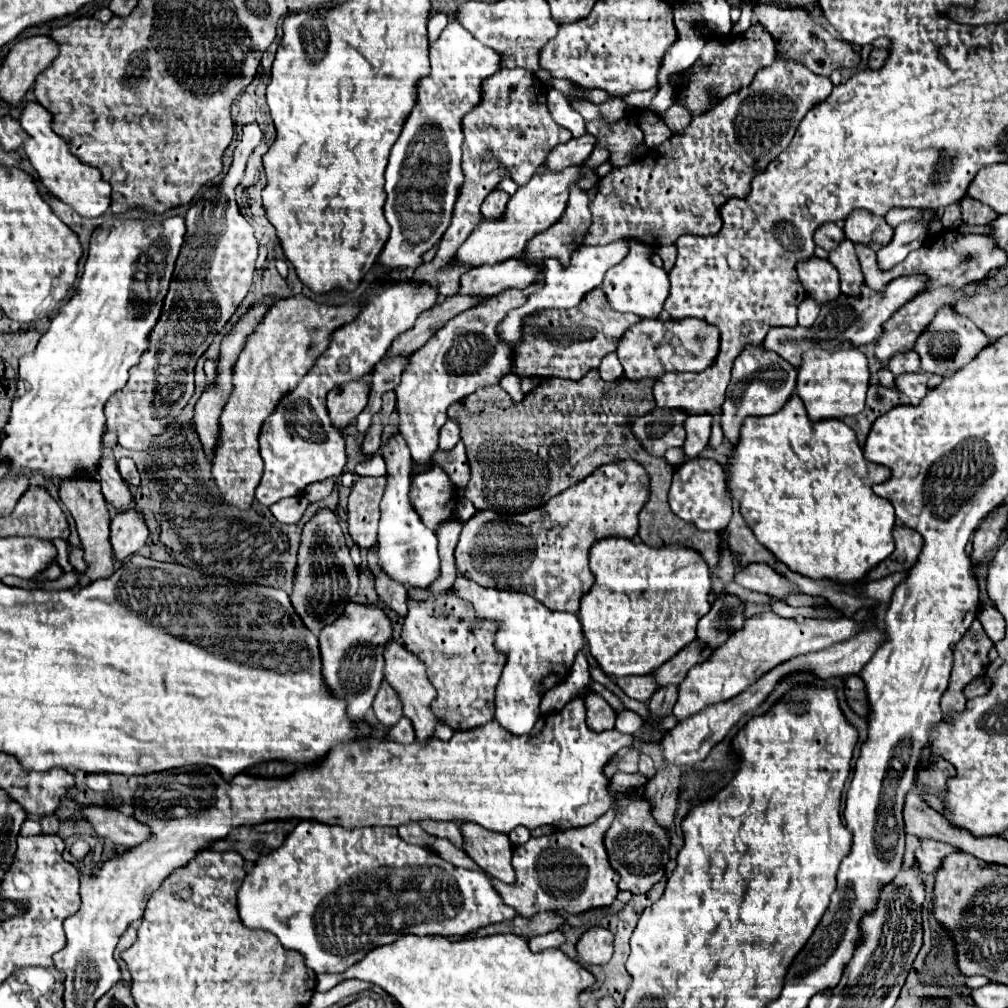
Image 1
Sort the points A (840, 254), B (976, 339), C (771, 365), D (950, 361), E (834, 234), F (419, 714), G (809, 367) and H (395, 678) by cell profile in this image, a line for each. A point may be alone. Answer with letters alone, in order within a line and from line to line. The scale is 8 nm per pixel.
A
B D
C
E
F H
G

